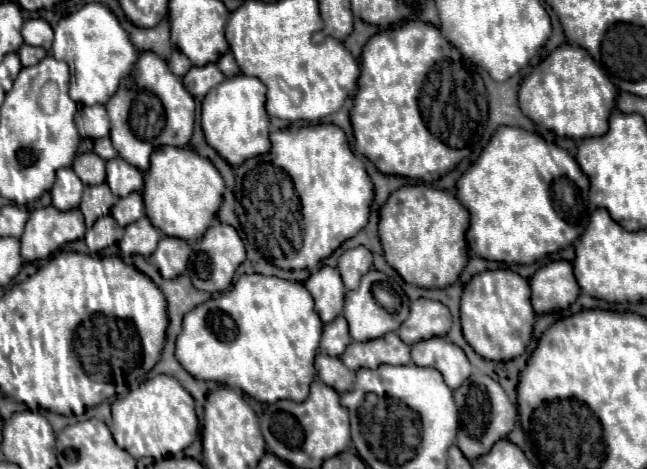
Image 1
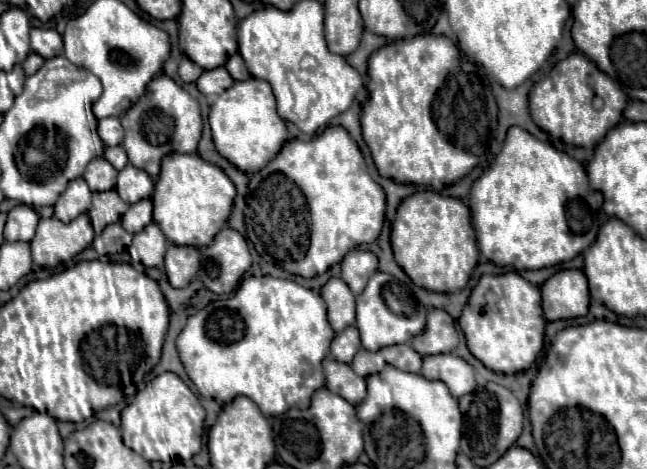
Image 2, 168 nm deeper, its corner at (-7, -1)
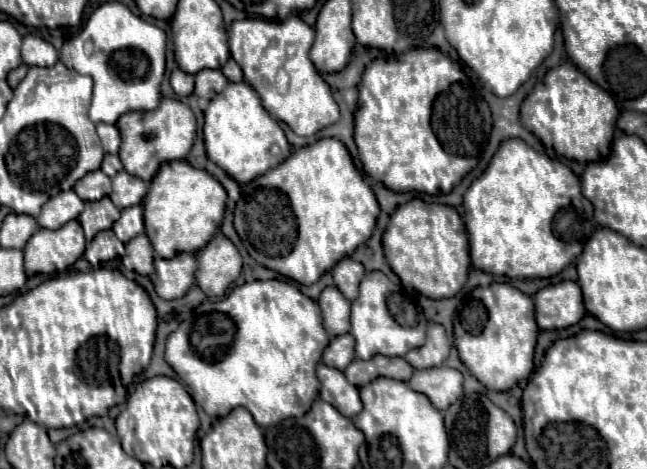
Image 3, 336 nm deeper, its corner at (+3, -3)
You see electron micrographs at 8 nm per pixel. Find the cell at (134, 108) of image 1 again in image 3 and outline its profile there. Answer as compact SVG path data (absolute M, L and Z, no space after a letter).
M161 99L161 105L153 111L133 111L125 113L119 121L117 127L121 131L121 149L119 157L131 175L137 175L145 183L153 179L153 175L159 171L159 167L167 161L175 159L185 159L193 141L195 141L195 115L193 111L181 103L179 99Z

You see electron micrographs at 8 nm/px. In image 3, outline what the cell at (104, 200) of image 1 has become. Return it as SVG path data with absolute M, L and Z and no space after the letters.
M109 197L99 199L97 203L85 203L85 211L79 215L79 223L85 229L85 239L91 241L99 231L111 229L119 215L119 209L111 203Z

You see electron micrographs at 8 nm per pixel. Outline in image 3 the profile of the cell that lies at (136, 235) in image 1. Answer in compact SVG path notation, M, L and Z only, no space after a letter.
M139 235L137 239L131 239L125 245L126 255L122 258L122 264L126 269L135 269L139 275L149 276L155 273L153 269L153 247L149 243L147 235Z

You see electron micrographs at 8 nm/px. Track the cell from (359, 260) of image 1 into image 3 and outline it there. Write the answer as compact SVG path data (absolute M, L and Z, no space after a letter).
M351 257L341 259L341 263L337 263L337 267L333 267L335 285L349 301L353 301L359 295L359 283L361 283L363 275L365 275L363 265L353 261Z

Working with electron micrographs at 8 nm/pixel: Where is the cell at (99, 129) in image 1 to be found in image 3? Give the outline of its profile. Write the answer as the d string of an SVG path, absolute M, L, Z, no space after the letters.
M97 123L97 135L103 143L103 149L111 155L115 155L119 151L119 129L115 125L109 125L109 123Z

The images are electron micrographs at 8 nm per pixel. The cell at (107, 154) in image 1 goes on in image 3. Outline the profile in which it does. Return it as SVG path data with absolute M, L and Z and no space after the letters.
M105 155L103 163L101 163L101 171L105 171L105 175L113 177L121 169L123 169L123 163L121 163L119 155Z

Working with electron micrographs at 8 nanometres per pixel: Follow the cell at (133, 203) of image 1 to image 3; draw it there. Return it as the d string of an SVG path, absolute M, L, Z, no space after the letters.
M141 205L127 207L125 211L121 211L121 219L113 225L113 231L119 237L119 241L123 241L123 243L141 235L145 231L143 229L143 209L141 209Z

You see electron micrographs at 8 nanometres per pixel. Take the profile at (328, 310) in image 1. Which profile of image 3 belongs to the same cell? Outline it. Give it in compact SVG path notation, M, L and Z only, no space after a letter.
M327 287L323 289L321 297L317 299L321 311L323 311L323 325L325 331L331 337L349 333L351 323L349 323L349 313L351 313L351 303L337 291L337 287Z

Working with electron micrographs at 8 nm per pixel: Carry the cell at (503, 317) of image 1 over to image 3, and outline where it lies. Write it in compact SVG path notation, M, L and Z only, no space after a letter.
M493 283L477 287L472 297L480 300L489 311L489 323L481 335L469 335L461 323L455 323L455 347L463 365L491 391L509 391L519 381L533 373L533 355L537 345L539 327L535 323L533 299L509 283Z

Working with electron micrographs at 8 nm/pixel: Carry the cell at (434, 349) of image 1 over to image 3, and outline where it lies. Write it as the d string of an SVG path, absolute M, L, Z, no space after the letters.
M433 367L425 371L415 371L407 383L413 391L429 397L435 409L445 411L463 395L463 375L451 367Z

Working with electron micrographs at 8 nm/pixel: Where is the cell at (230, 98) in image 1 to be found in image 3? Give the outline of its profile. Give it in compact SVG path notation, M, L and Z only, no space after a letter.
M245 81L229 83L221 95L211 99L205 111L203 133L209 159L229 173L237 183L253 181L255 177L281 165L291 155L291 145L277 119L263 109L257 91Z

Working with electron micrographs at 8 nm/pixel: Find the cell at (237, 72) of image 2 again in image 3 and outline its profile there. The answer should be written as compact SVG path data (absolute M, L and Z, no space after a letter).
M229 59L227 63L225 63L225 67L221 67L221 71L223 71L223 75L229 79L229 81L243 81L243 71L241 71L241 67L233 61L233 59Z

